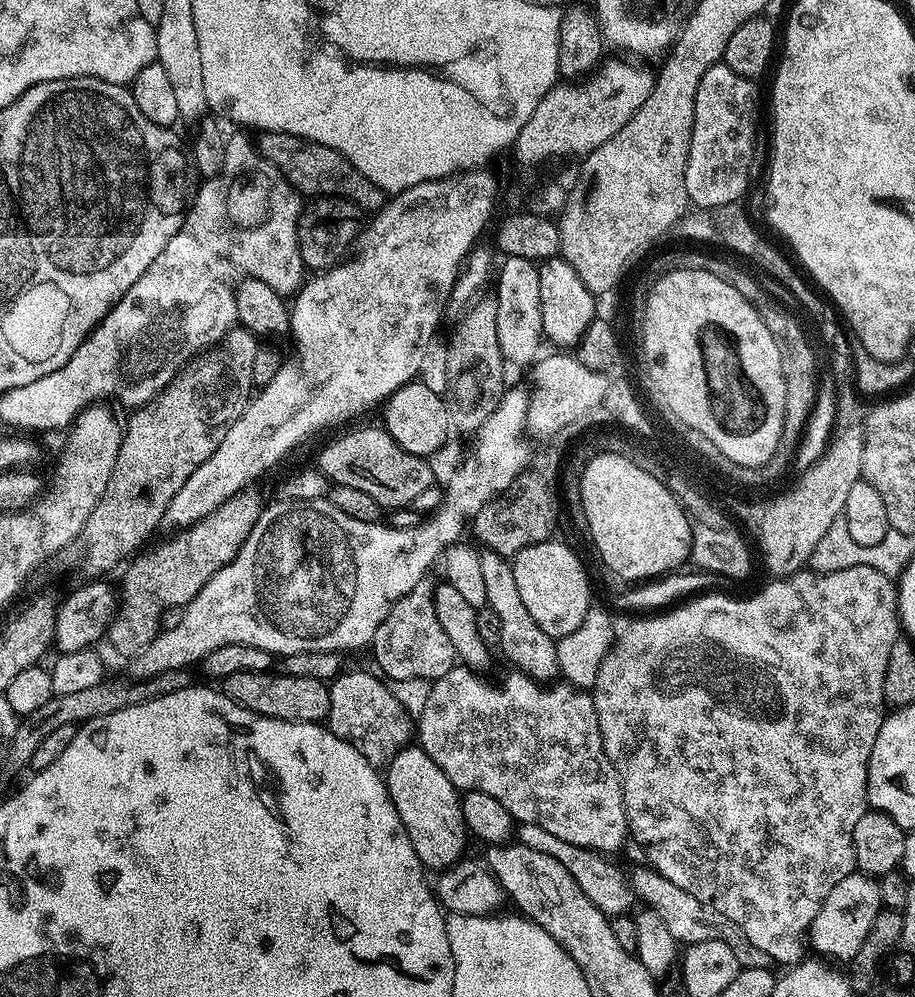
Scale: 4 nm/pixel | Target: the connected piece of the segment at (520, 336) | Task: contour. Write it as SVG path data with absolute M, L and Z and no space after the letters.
M504 256L498 264L500 277L496 280L494 294L498 298L498 346L505 361L512 364L528 364L541 355L540 344L544 340L542 330L542 298L538 294L540 269L537 261Z

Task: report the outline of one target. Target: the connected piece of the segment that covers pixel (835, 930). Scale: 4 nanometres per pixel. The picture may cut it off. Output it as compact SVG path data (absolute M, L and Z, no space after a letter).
M859 870L852 872L826 894L826 902L822 902L822 910L818 910L818 918L814 918L810 929L811 947L813 944L821 957L849 962L858 953L881 909L879 883Z

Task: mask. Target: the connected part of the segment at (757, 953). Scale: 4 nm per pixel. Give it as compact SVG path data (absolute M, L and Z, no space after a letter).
M651 866L643 867L633 870L632 888L648 903L645 905L662 918L666 928L670 930L670 934L677 942L687 946L694 942L721 940L726 942L726 946L730 946L730 950L734 950L734 958L738 958L741 968L773 967L772 956L766 954L766 950L758 950L758 946L754 946L754 942L750 942L750 938L746 938L746 934L742 934L740 927L734 922L730 922L730 918L718 914L707 904L700 904L698 898L686 894L686 890L682 890L682 886L674 886L674 882L667 880L655 868Z

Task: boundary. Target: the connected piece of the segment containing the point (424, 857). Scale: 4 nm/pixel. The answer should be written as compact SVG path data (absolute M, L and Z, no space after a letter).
M419 746L403 748L394 759L386 765L386 783L388 793L394 802L394 810L402 818L402 826L406 826L406 834L410 838L410 846L414 846L414 854L418 854L425 869L443 870L459 864L465 855L464 847L470 841L468 827L464 825L464 815L460 805L461 793L452 785L450 778L442 771Z

